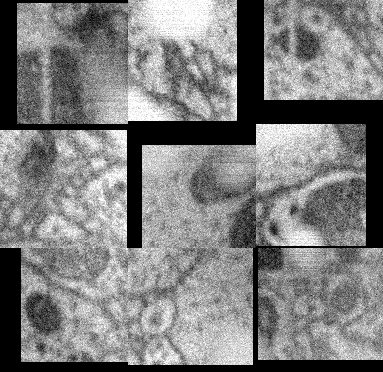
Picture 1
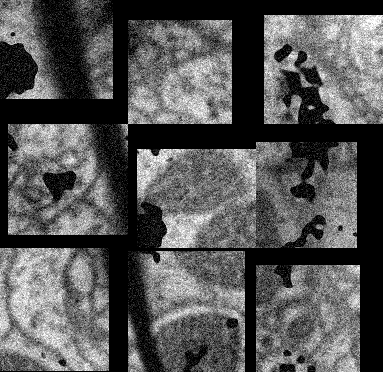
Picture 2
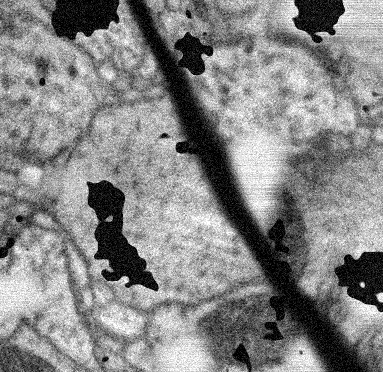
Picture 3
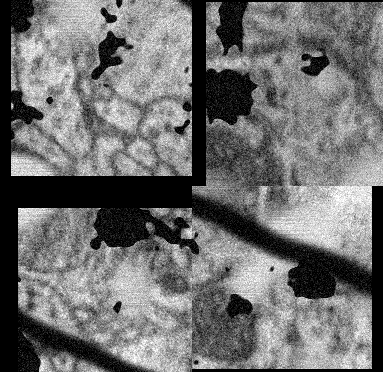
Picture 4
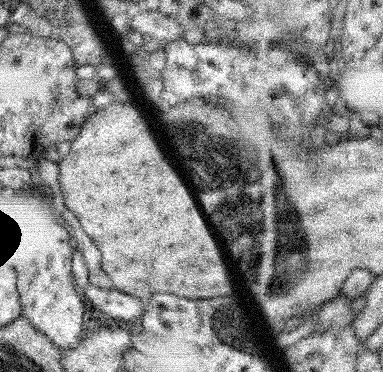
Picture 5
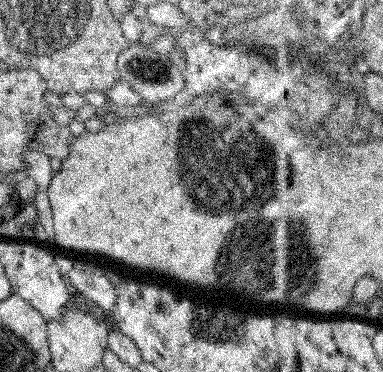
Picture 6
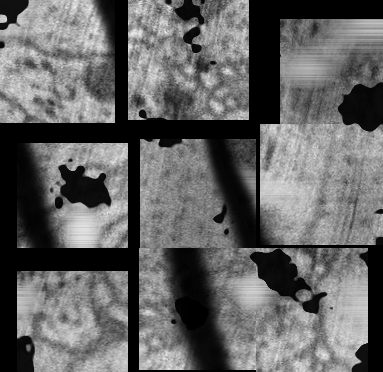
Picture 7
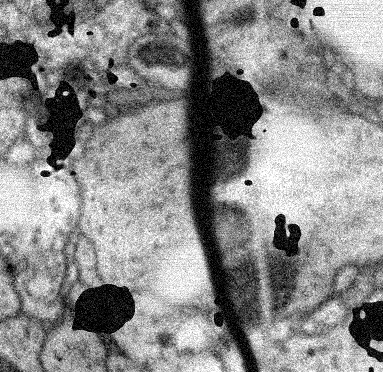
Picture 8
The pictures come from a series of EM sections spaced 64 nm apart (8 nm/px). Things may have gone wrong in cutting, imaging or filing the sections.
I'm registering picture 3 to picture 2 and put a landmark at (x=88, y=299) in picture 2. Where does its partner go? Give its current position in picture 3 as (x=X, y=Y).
(x=92, y=300)

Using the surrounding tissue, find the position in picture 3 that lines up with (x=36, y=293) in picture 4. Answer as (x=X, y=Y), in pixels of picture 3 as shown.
(x=55, y=47)

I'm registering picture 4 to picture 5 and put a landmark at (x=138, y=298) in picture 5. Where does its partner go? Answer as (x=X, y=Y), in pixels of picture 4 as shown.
(x=132, y=103)

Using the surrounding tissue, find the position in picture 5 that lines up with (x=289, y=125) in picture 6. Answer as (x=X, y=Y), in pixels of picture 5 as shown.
(x=269, y=122)

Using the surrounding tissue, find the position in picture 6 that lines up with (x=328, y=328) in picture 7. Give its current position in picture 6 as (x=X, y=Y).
(x=60, y=228)

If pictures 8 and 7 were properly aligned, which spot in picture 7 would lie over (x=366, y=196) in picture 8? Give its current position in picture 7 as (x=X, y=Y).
(x=366, y=195)

